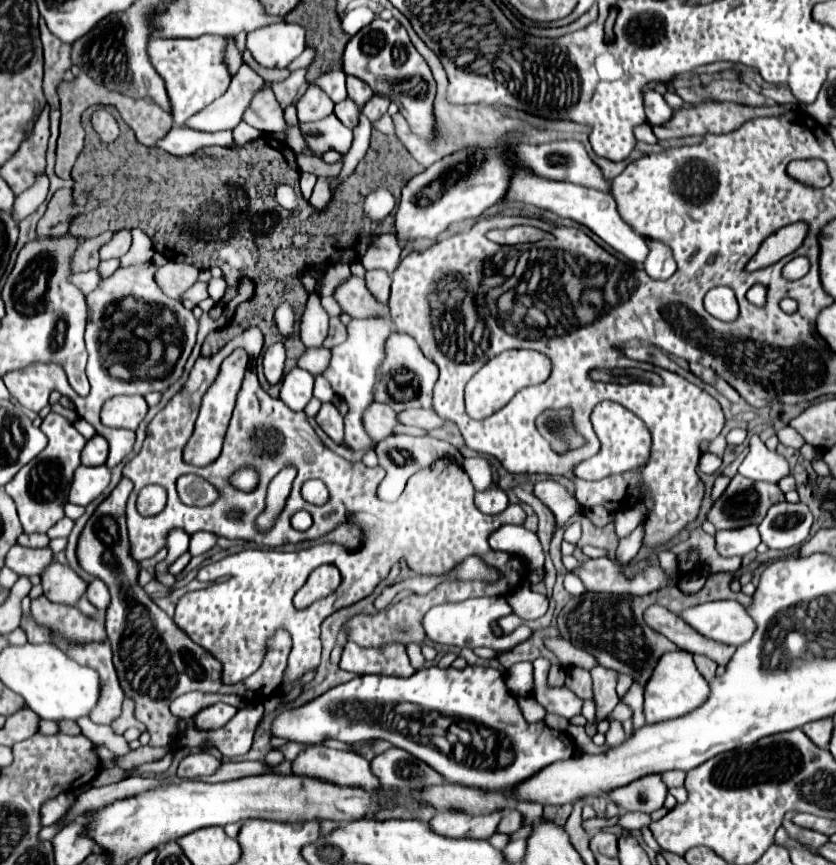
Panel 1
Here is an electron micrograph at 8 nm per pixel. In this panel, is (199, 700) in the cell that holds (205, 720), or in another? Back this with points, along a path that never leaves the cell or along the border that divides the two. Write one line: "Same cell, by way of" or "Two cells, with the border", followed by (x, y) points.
Two cells, with the border (194, 719), (194, 716), (200, 710), (218, 702), (231, 704), (239, 709)

